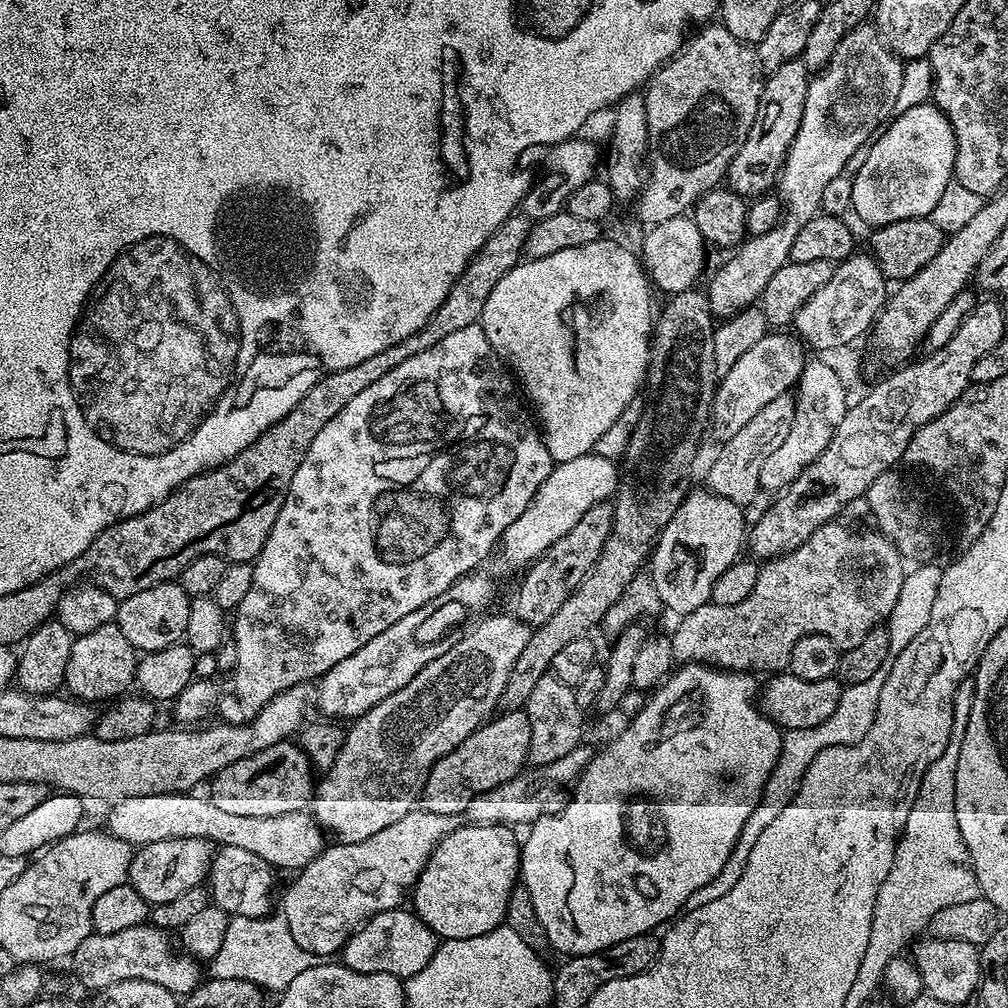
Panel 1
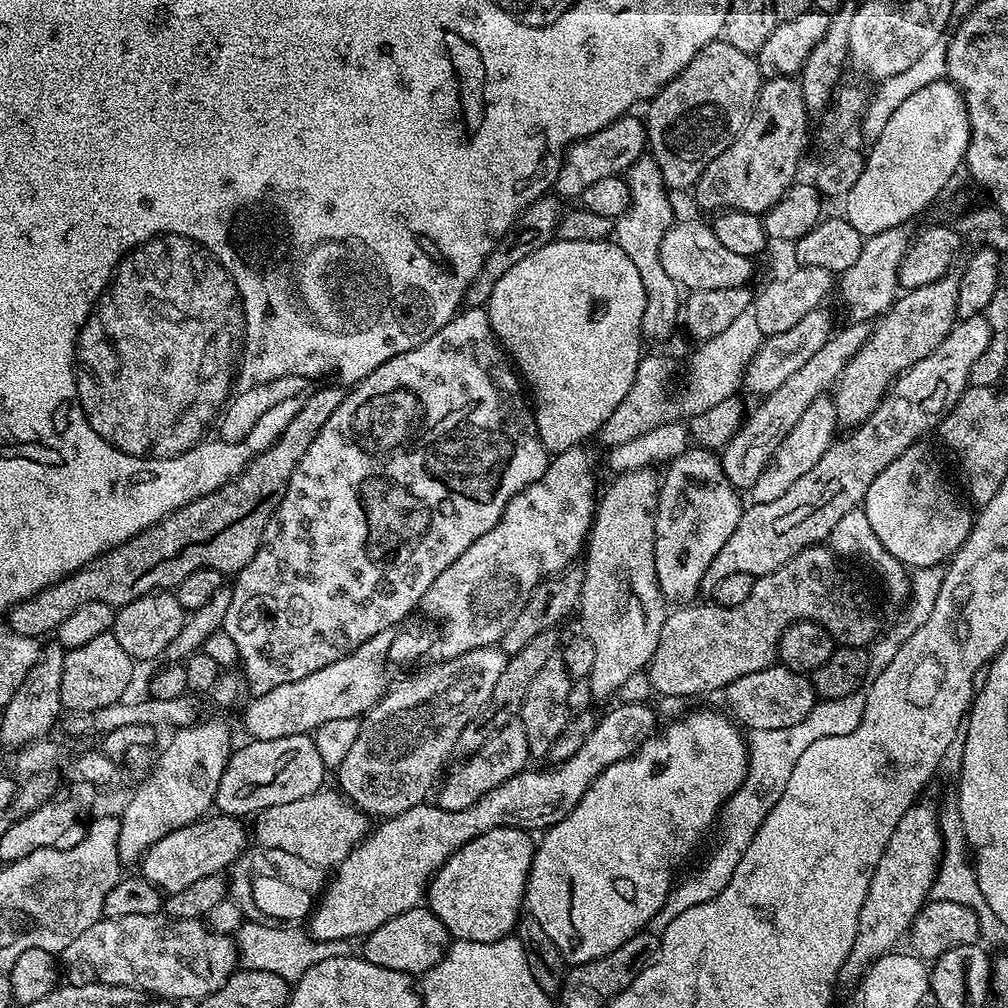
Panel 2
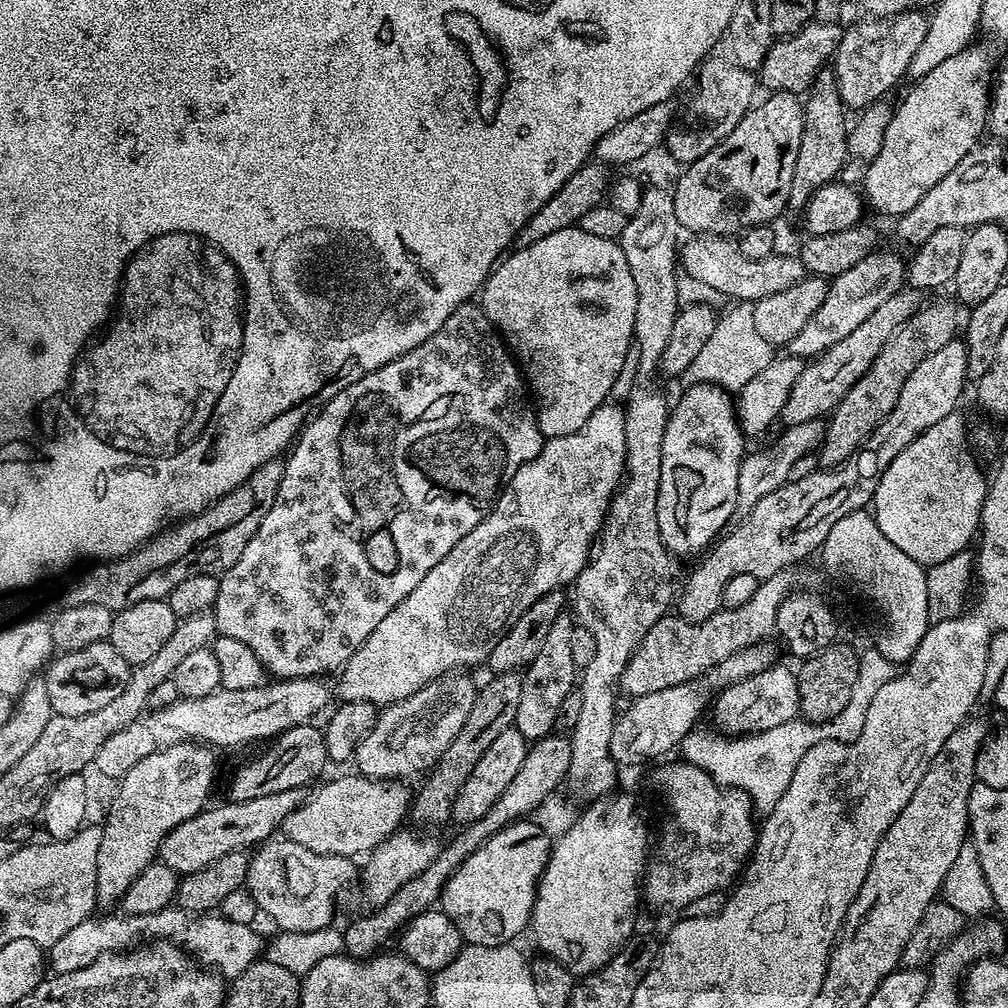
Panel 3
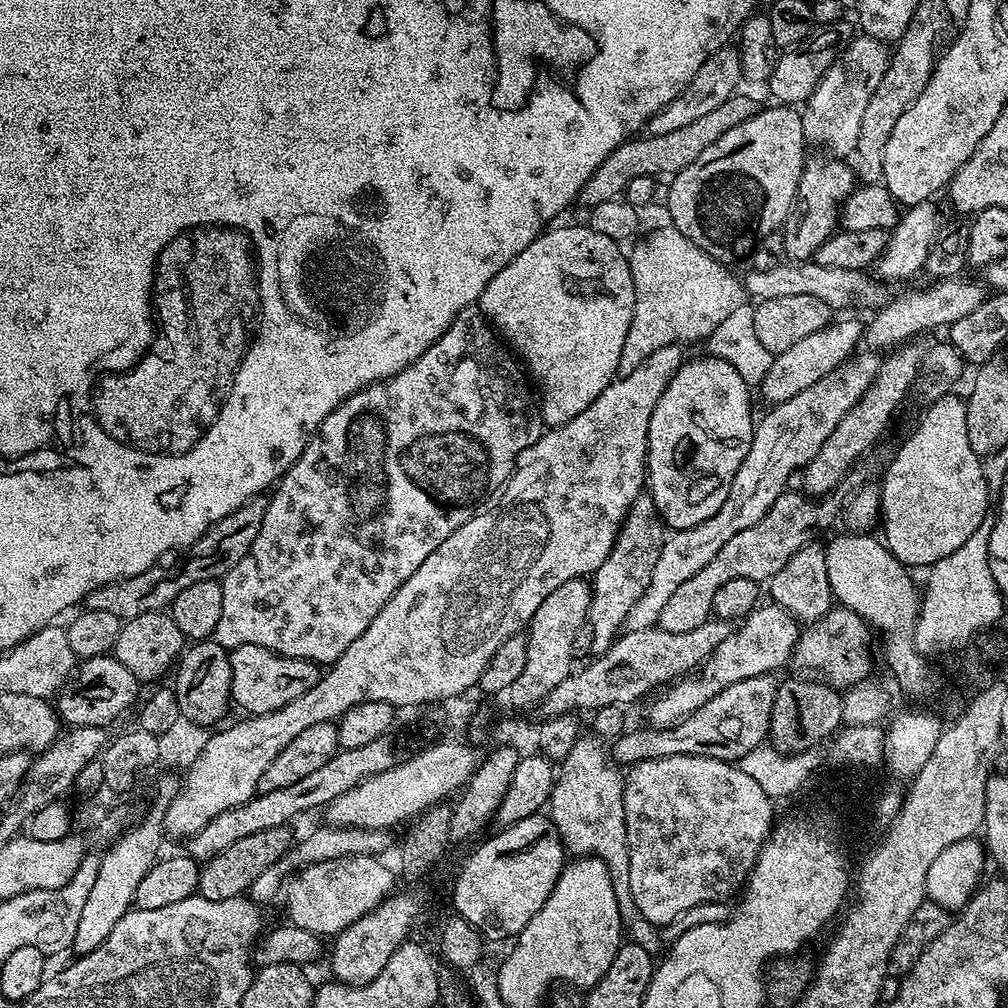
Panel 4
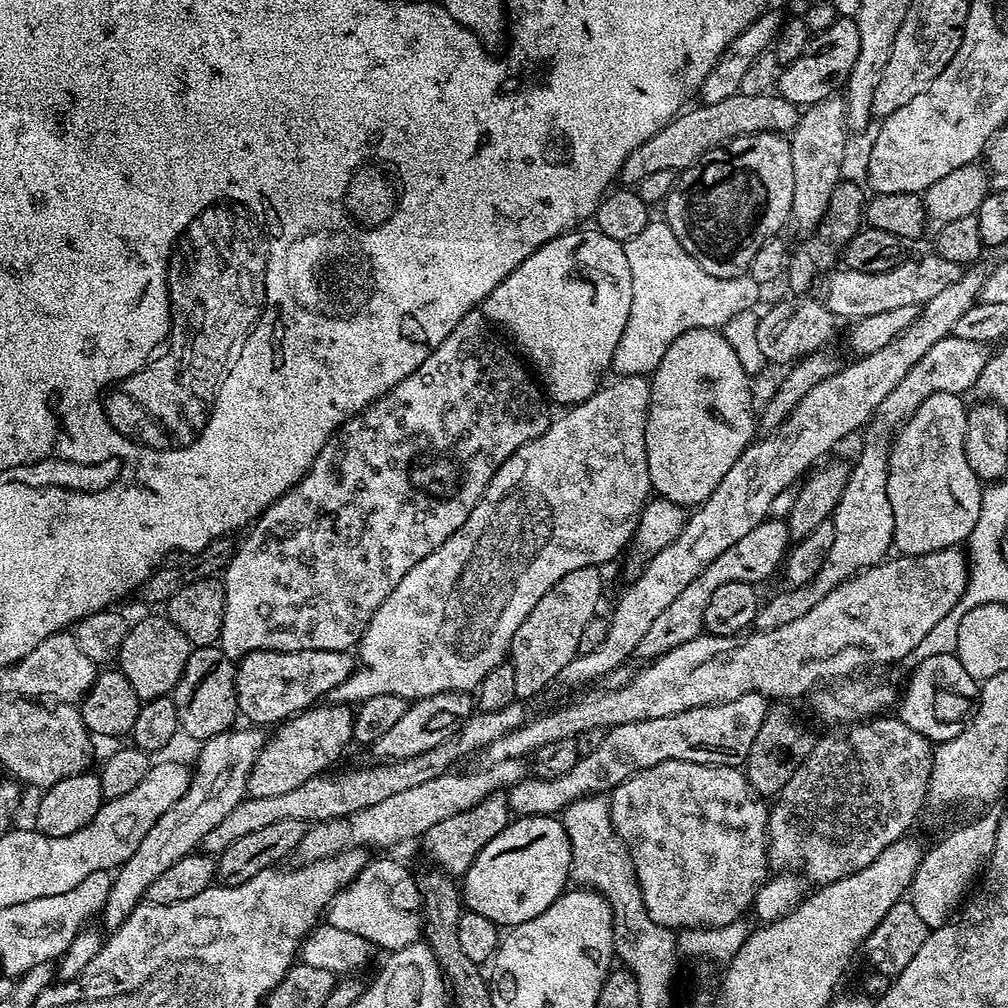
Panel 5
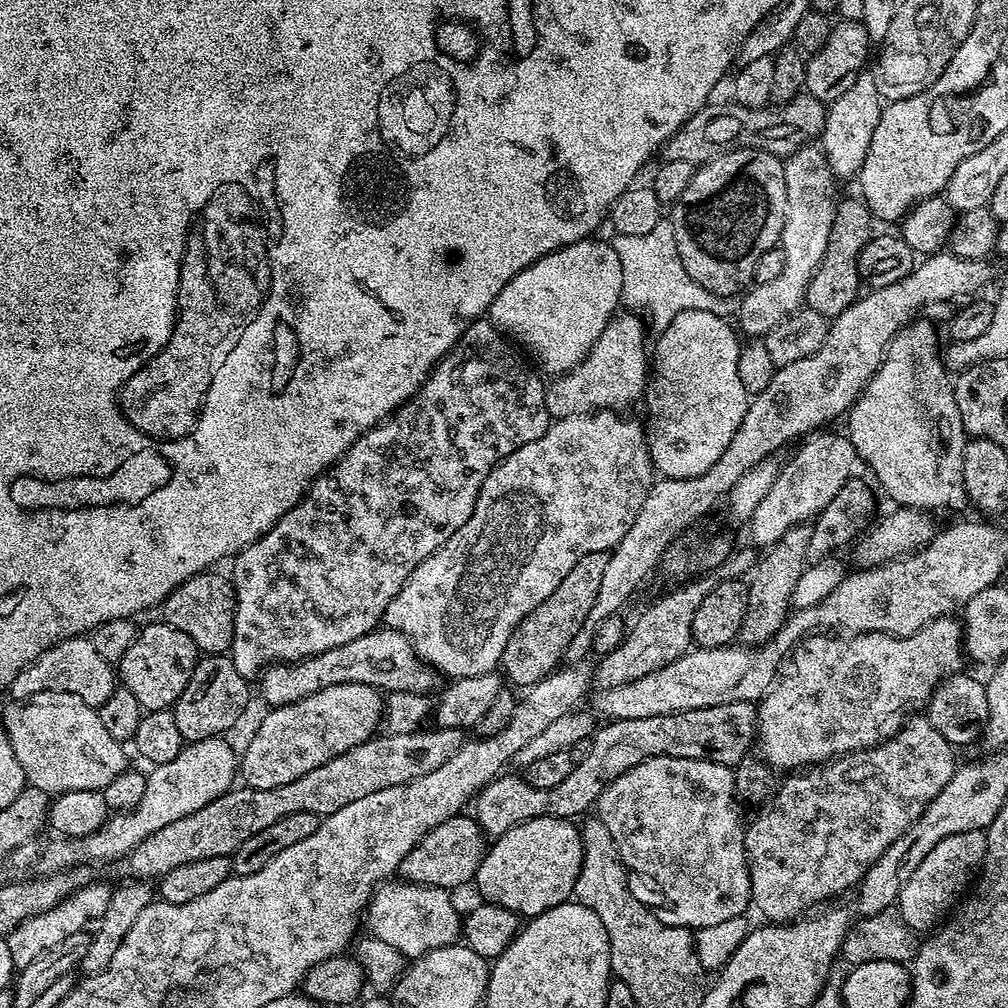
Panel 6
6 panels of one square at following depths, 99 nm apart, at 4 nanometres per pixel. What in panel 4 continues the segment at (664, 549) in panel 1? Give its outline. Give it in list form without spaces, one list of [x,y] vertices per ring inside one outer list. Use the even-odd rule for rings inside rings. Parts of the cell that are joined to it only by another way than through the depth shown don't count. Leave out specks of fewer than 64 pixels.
[[[704,354],[697,360],[685,359],[684,363],[680,365],[680,369],[674,374],[674,378],[670,378],[666,390],[662,390],[662,398],[658,398],[658,406],[654,406],[654,414],[650,418],[646,488],[654,498],[657,510],[660,511],[660,519],[669,529],[698,526],[698,522],[706,522],[706,518],[714,518],[714,514],[718,514],[718,510],[722,510],[722,502],[726,502],[726,494],[730,494],[730,482],[734,482],[734,474],[738,474],[738,466],[742,466],[742,458],[746,458],[746,454],[750,454],[754,416],[752,420],[752,396],[748,391],[750,391],[750,385],[743,380],[742,375],[734,366],[711,354]]]

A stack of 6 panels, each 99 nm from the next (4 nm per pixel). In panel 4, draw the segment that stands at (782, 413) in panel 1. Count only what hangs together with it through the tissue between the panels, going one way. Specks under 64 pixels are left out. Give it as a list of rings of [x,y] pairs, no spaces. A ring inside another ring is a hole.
[[[964,279],[936,280],[929,288],[920,288],[917,292],[906,292],[902,296],[896,297],[895,295],[889,299],[888,303],[873,315],[877,316],[863,325],[863,347],[868,350],[880,350],[876,348],[890,350],[916,338],[923,328],[944,330],[949,324],[958,322],[958,318],[971,314],[983,302],[986,288],[983,283],[975,284],[972,280]]]

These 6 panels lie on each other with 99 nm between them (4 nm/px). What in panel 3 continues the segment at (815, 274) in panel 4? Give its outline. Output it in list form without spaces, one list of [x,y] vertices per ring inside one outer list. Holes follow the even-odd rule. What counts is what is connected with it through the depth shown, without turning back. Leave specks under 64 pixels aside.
[[[696,234],[691,239],[692,241],[688,245],[685,243],[682,248],[683,271],[712,287],[721,297],[729,296],[729,301],[732,302],[755,302],[762,298],[770,298],[770,294],[779,294],[781,290],[789,289],[806,275],[800,257],[796,254],[773,254],[770,258],[751,260],[740,252],[731,239],[707,234]]]

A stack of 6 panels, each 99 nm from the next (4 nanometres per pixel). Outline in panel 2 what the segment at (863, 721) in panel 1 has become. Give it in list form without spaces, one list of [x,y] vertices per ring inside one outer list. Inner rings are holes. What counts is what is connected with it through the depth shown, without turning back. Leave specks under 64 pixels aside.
[[[855,695],[838,698],[837,700],[821,699],[806,714],[798,726],[790,726],[782,730],[749,731],[746,736],[748,746],[748,772],[744,781],[727,804],[724,805],[718,816],[718,829],[720,828],[720,842],[716,850],[709,854],[708,861],[697,870],[693,876],[688,876],[684,881],[677,883],[669,892],[662,910],[650,918],[647,931],[654,933],[658,938],[663,936],[666,926],[678,914],[690,910],[690,906],[702,906],[702,902],[710,902],[726,890],[726,882],[730,882],[730,874],[734,874],[734,866],[742,858],[746,846],[758,834],[758,826],[766,822],[766,814],[774,810],[774,802],[782,798],[782,790],[786,790],[786,782],[790,772],[794,770],[794,762],[804,753],[806,746],[818,742],[818,738],[830,738],[838,734],[850,734],[858,726],[862,718],[863,703],[858,702]]]

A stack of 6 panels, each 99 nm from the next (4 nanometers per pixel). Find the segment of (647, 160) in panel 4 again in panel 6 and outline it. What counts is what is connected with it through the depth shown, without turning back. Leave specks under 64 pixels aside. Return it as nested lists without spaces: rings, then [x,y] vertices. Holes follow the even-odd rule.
[[[807,94],[798,95],[789,104],[782,104],[777,108],[751,108],[735,102],[727,103],[709,102],[697,110],[665,142],[662,149],[663,159],[703,166],[707,160],[718,159],[720,152],[735,154],[740,148],[757,148],[787,158],[804,145],[813,143],[824,131],[825,105],[818,98]]]

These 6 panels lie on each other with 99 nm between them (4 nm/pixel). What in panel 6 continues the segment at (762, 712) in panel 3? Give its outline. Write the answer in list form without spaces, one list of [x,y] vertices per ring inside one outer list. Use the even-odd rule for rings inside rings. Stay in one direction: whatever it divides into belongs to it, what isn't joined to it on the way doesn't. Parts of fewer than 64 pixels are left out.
[[[730,702],[722,706],[706,706],[702,710],[686,710],[678,714],[662,714],[650,718],[626,718],[601,723],[592,733],[590,755],[583,762],[573,764],[566,779],[558,786],[538,788],[530,786],[523,775],[501,774],[481,789],[474,800],[474,819],[480,823],[485,837],[506,834],[519,824],[539,816],[553,816],[563,820],[583,817],[584,811],[595,805],[602,790],[614,778],[626,774],[634,766],[650,758],[694,758],[735,766],[749,755],[756,739],[756,709],[752,702]]]

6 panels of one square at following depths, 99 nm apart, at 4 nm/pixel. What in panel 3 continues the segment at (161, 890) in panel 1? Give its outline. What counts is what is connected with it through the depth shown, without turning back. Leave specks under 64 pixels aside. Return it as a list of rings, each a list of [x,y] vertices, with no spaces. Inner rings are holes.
[[[295,788],[280,790],[278,794],[266,794],[263,798],[250,798],[246,802],[234,800],[223,802],[217,808],[205,807],[166,834],[160,846],[159,859],[181,877],[194,874],[210,866],[210,862],[218,862],[218,858],[226,854],[252,850],[265,840],[273,839],[283,829],[286,818],[290,818],[290,814],[301,808],[308,798],[309,793],[305,789]]]

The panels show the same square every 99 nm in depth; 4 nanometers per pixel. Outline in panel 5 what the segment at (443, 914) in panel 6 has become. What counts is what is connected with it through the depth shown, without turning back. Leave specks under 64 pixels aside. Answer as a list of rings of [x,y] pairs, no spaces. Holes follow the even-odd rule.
[[[369,859],[364,869],[332,899],[326,920],[338,926],[338,930],[366,938],[377,949],[385,948],[388,954],[417,943],[422,936],[424,918],[416,876],[408,873],[407,866],[396,860]]]

